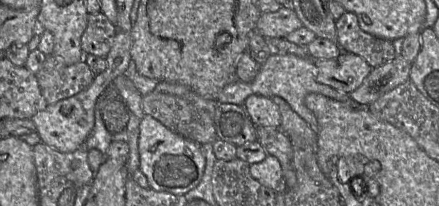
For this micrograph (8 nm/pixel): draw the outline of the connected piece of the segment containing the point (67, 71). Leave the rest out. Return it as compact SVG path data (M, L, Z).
M48 55L35 74L47 105L67 99L88 88L95 74L84 62L67 64Z

